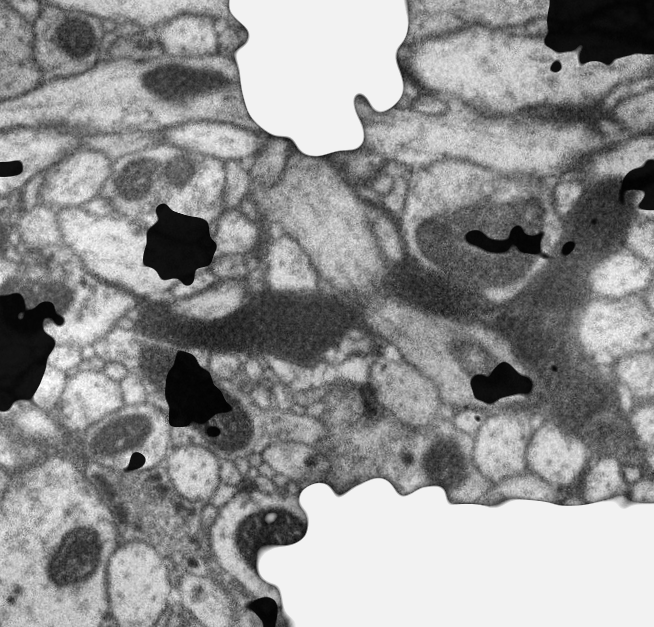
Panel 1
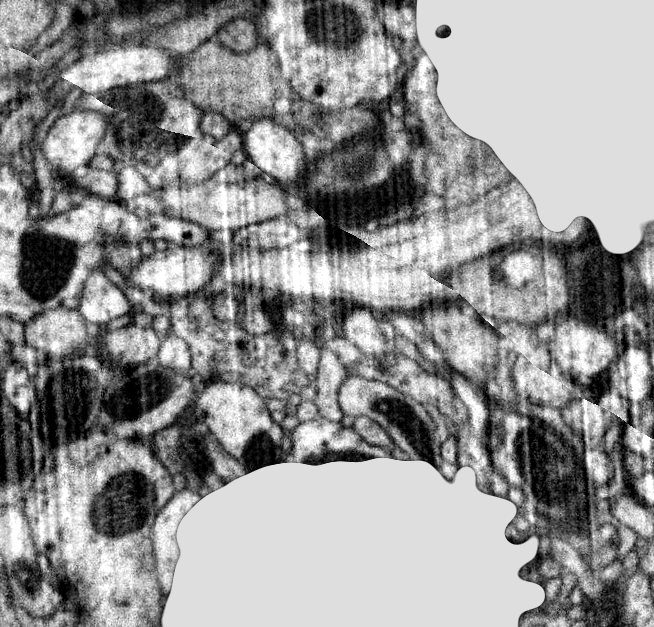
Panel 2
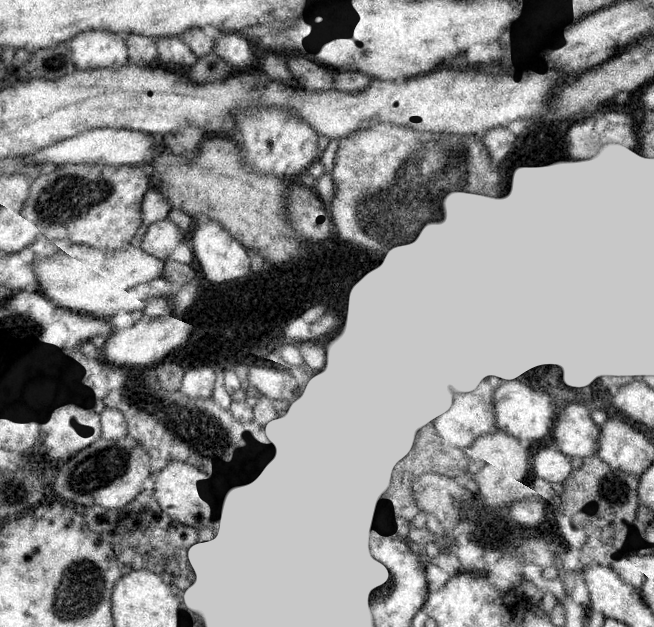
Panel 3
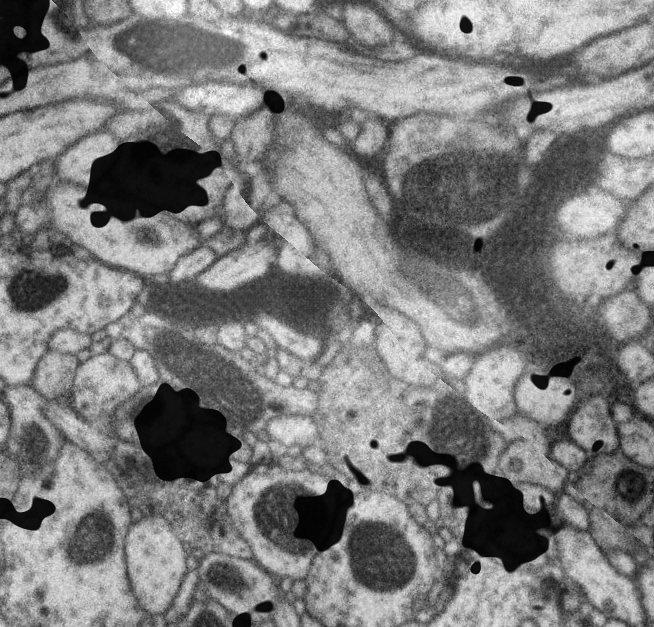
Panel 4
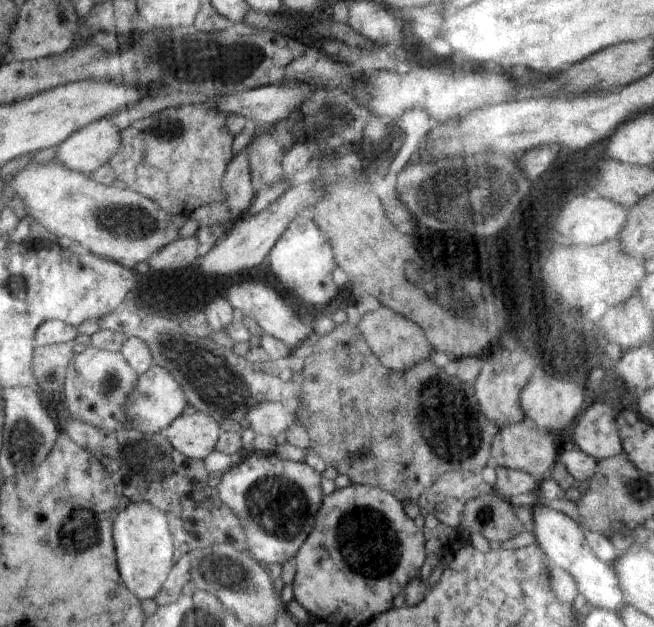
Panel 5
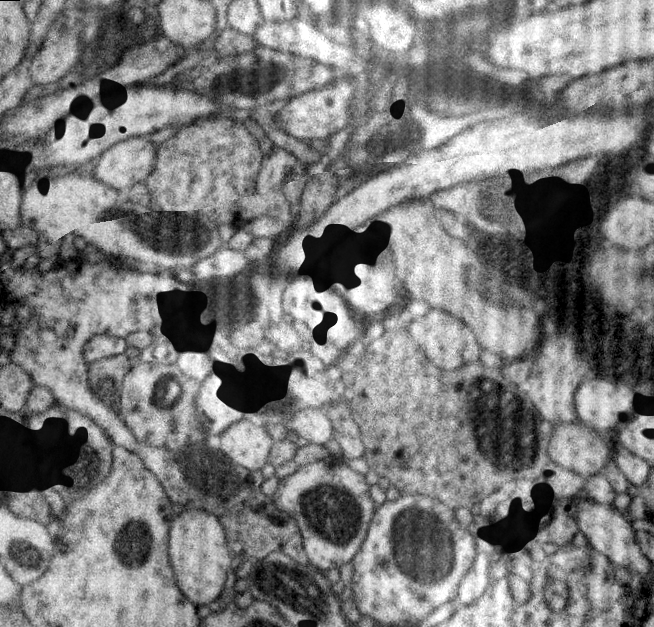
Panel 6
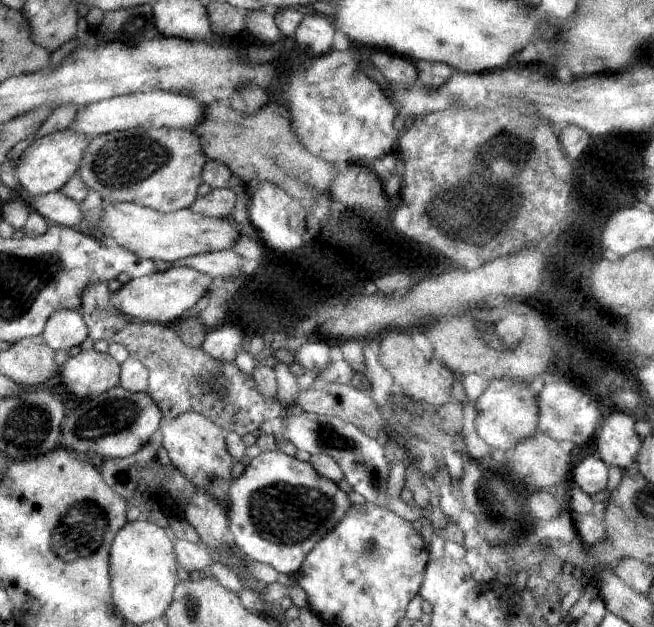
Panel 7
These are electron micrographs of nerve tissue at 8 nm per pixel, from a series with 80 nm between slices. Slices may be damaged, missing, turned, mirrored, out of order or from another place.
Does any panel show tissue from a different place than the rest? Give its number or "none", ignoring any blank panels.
none

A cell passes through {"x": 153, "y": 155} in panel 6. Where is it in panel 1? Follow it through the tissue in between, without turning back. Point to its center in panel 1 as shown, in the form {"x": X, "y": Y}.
{"x": 73, "y": 182}

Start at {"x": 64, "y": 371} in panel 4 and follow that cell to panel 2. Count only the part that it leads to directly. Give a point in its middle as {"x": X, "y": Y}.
{"x": 60, "y": 333}

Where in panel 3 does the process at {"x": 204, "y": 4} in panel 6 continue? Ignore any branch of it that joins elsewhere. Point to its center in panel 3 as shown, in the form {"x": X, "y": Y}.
{"x": 94, "y": 49}

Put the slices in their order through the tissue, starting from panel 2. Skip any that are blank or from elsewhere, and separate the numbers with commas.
2, 7, 3, 1, 4, 5, 6

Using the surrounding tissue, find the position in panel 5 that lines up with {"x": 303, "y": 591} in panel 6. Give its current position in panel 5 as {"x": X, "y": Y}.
{"x": 245, "y": 581}

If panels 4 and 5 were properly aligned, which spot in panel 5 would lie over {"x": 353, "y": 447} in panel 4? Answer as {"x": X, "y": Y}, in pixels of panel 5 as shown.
{"x": 343, "y": 438}

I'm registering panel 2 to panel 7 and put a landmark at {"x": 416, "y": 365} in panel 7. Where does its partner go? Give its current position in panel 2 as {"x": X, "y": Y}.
{"x": 455, "y": 324}

